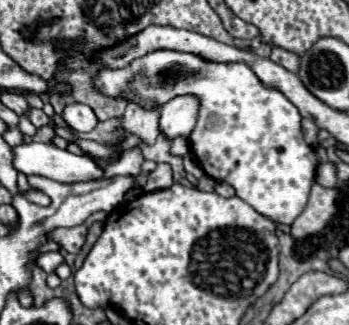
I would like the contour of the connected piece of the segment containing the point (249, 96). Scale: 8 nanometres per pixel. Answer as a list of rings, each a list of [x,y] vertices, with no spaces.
[[[154,50],[142,58],[136,58],[126,68],[100,68],[94,78],[94,88],[112,98],[126,98],[142,106],[144,110],[154,110],[176,96],[196,96],[200,102],[196,134],[190,140],[192,154],[196,156],[202,170],[214,180],[226,182],[236,190],[236,196],[248,202],[256,212],[282,222],[292,224],[296,216],[304,210],[310,186],[316,176],[316,154],[306,146],[302,136],[302,116],[296,106],[276,88],[264,86],[254,70],[244,62],[212,62],[198,54],[178,52],[178,50]]]

